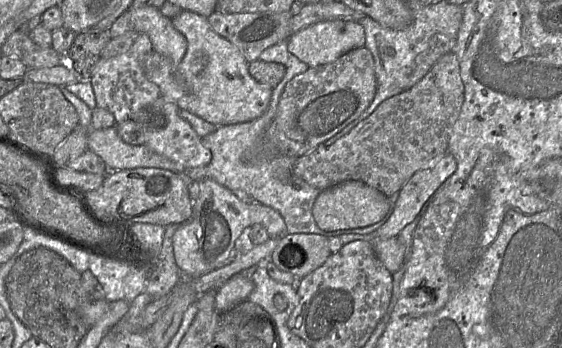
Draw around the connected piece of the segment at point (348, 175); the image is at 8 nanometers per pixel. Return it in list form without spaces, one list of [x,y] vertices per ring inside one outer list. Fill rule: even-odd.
[[[451,51],[441,56],[416,85],[383,101],[371,115],[357,124],[349,133],[330,145],[320,145],[297,157],[293,164],[293,175],[320,191],[344,181],[357,180],[391,197],[416,172],[433,164],[447,153],[449,136],[463,101],[464,84],[460,76],[459,60],[455,52]]]

